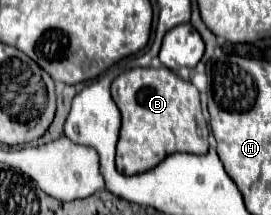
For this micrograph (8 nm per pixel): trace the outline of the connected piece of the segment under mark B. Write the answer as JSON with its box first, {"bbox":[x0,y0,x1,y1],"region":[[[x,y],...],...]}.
{"bbox":[111,68,209,174],"region":[[[133,68],[119,74],[111,84],[111,96],[121,110],[121,132],[117,142],[117,170],[141,174],[155,168],[173,152],[208,152],[209,128],[201,112],[199,92],[169,68]]]}

